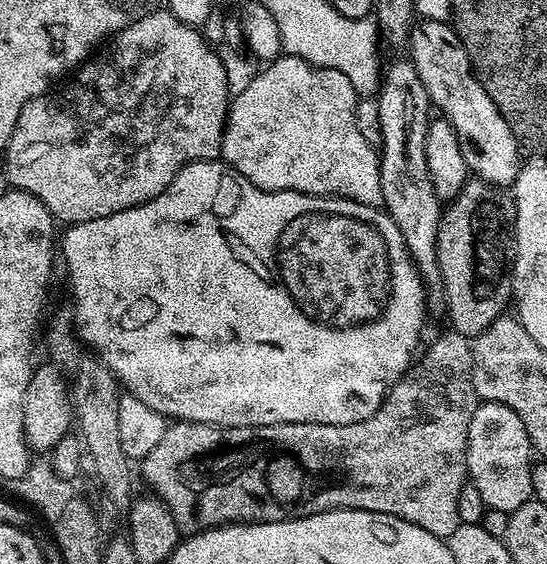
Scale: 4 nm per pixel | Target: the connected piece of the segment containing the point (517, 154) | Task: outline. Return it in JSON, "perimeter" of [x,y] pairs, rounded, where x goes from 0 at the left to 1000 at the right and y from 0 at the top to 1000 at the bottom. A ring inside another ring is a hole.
{"perimeter":[[[788,32],[762,34],[746,55],[742,92],[779,160],[788,190],[795,197],[799,191],[804,197],[799,200],[819,213],[823,223],[830,223],[857,307],[868,317],[901,326],[916,337],[934,335],[954,289],[951,254],[940,245],[932,223],[925,223],[925,209],[918,209],[910,188],[903,188],[896,167],[888,167],[881,145],[863,126],[859,103],[834,69],[834,55],[824,41]]]}

